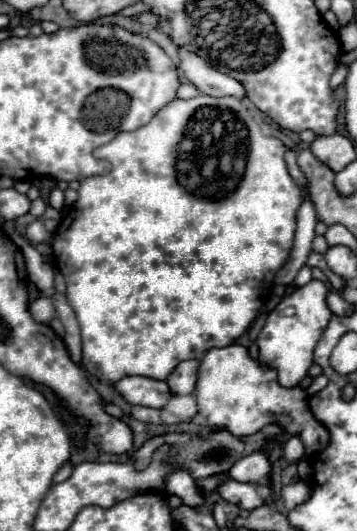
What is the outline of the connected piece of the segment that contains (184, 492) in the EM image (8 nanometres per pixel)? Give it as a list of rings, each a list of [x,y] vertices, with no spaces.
[[[173,471],[163,485],[163,491],[167,495],[177,495],[179,499],[183,499],[185,505],[189,507],[197,507],[203,505],[203,497],[197,493],[197,485],[193,481],[193,477],[187,471]]]

